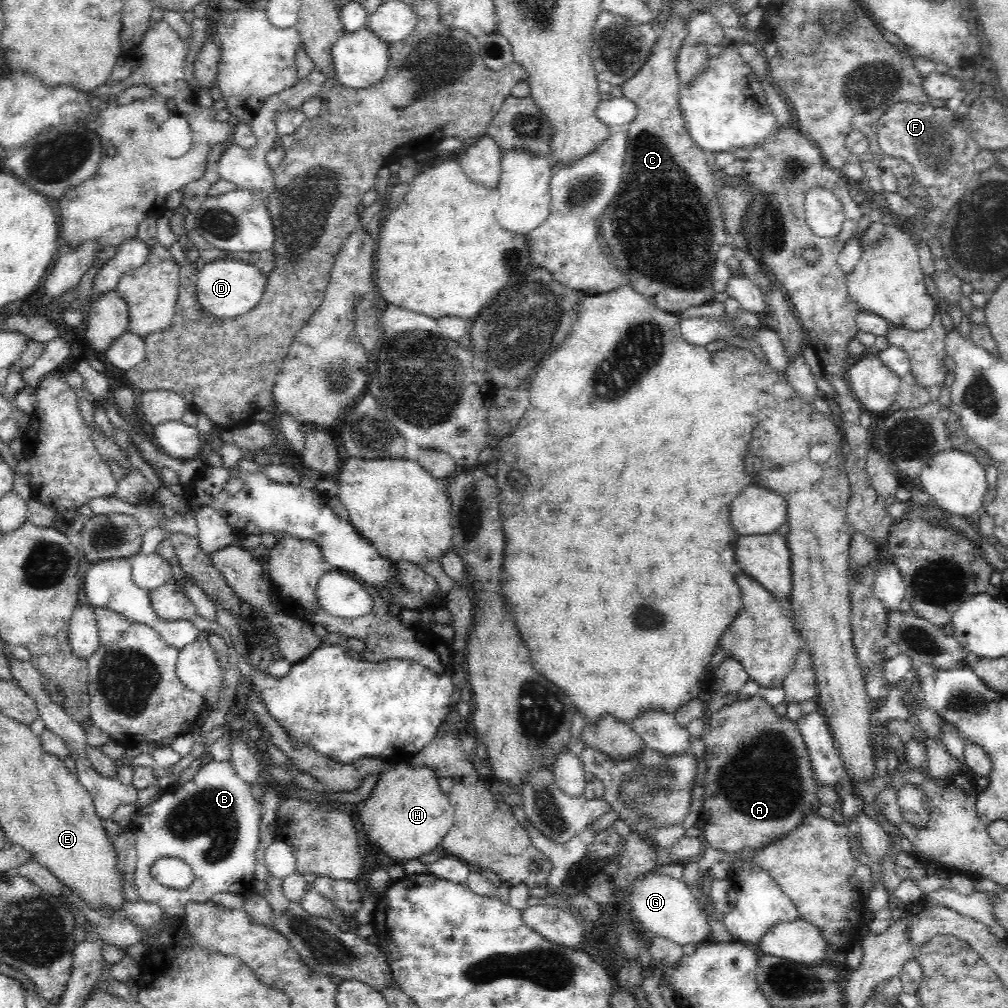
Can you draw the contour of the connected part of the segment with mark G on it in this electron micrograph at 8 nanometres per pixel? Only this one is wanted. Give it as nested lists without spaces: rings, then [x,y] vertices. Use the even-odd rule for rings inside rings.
[[[658,872],[644,875],[628,888],[626,891],[630,901],[630,916],[640,927],[644,927],[648,934],[653,937],[660,937],[670,940],[681,947],[686,944],[698,946],[699,942],[706,940],[710,935],[708,920],[698,905],[696,898],[692,895],[692,890],[681,879],[674,879],[669,875]]]

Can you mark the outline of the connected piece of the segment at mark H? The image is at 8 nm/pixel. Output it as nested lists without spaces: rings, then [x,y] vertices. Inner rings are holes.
[[[399,763],[394,770],[379,775],[371,795],[357,805],[355,817],[360,828],[364,828],[368,842],[388,858],[400,862],[434,852],[454,827],[455,810],[440,789],[434,771]]]

